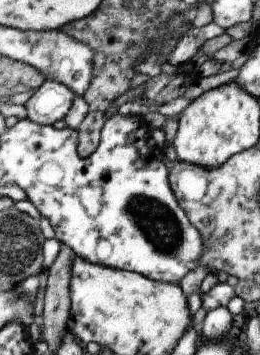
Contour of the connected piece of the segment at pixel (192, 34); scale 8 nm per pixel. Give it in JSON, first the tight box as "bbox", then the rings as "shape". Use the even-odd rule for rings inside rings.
{"bbox":[167,21,224,67],"shape":[[[213,21],[201,27],[188,26],[187,28],[189,29],[183,34],[167,58],[167,62],[175,67],[189,61],[202,47],[204,41],[224,32],[223,28],[217,26]]]}

